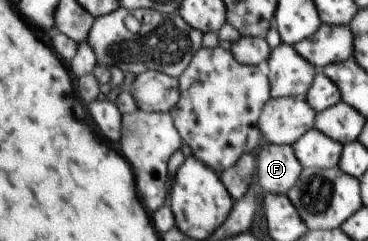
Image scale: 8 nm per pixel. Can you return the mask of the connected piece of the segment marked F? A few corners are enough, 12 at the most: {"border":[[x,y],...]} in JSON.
{"border":[[267,142],[257,152],[254,182],[285,195],[301,169],[292,145]]}

